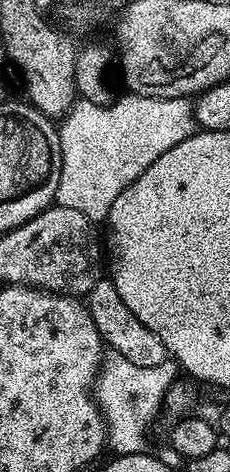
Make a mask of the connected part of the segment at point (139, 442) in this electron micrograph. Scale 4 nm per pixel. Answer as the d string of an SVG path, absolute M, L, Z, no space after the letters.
M115 353L102 362L101 370L98 371L97 375L97 382L94 383L94 398L105 419L108 448L111 451L113 449L116 456L142 454L148 448L146 445L149 429L157 415L160 416L164 408L166 394L178 380L178 377L179 368L170 359L165 360L160 365L139 366Z

